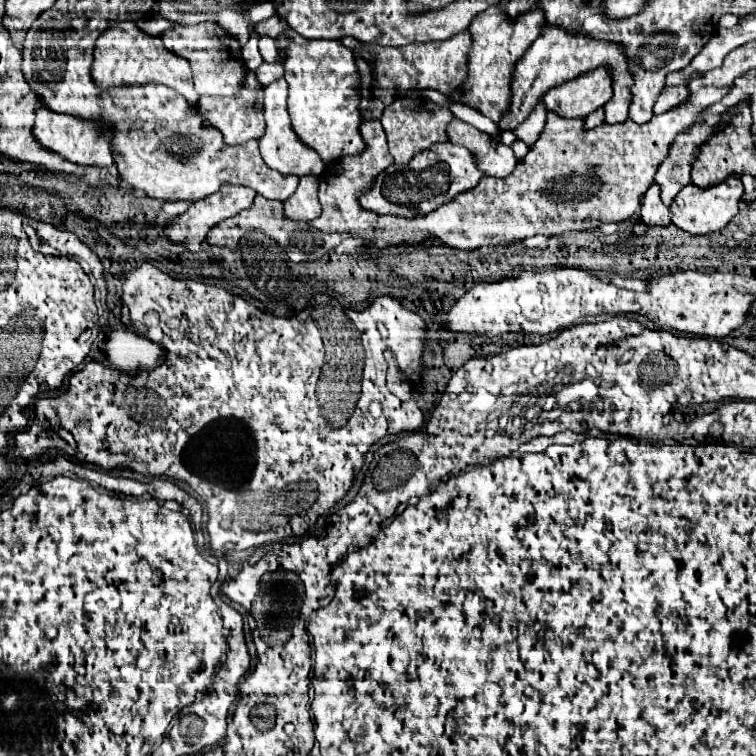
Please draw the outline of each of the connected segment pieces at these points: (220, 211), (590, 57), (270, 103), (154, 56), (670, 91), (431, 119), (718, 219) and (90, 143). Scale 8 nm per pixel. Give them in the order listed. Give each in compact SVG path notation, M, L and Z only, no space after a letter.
M221 185L219 191L195 201L189 205L189 209L185 213L181 213L179 217L167 221L165 225L165 237L171 241L171 243L179 243L183 245L187 251L191 253L197 253L201 251L201 243L205 241L205 235L211 227L215 227L219 221L223 219L229 219L229 217L235 217L239 211L251 207L251 201L257 193L253 189L247 189L247 187L239 187L239 185Z
M543 27L539 39L535 39L531 49L527 49L527 53L517 61L511 73L511 103L497 127L501 131L513 131L519 123L527 119L527 113L533 111L533 107L541 101L541 97L549 89L563 85L597 67L609 69L609 75L613 81L613 97L603 106L605 123L611 123L611 125L623 123L627 119L629 99L631 99L631 91L629 91L631 75L627 73L627 61L623 61L623 51L615 49L615 45L607 45L605 41L597 41L585 35L573 35L559 27Z
M277 79L271 85L265 87L265 121L267 121L267 131L265 135L259 139L259 149L261 149L261 157L267 163L267 167L283 173L283 175L307 175L307 173L315 173L321 175L325 163L319 161L319 155L313 149L307 149L305 145L301 145L301 141L295 137L295 131L291 129L291 119L285 107L287 101L287 81L285 79Z
M119 21L111 25L111 29L101 33L101 37L95 41L93 57L95 59L91 65L91 77L99 89L107 91L109 87L163 83L175 89L179 95L183 95L189 107L195 107L199 101L199 95L195 93L191 85L191 69L187 61L183 61L181 57L175 57L173 53L167 53L159 37L143 33L133 21Z
M693 73L687 81L679 83L679 85L665 85L661 89L661 93L659 93L659 99L657 99L655 107L653 107L653 115L661 115L661 113L665 113L669 109L675 109L677 105L683 105L689 99L689 95L691 95L689 81L691 79L697 79L697 77L703 77L703 75Z
M397 99L393 105L389 105L383 111L383 117L381 117L381 125L387 135L389 151L395 163L407 163L413 159L413 155L431 149L435 143L449 141L447 127L451 121L453 121L453 113L449 107L433 105L427 99L419 99L419 103L415 103L413 107L405 107L403 99Z
M727 177L723 183L709 189L699 189L697 185L689 185L675 197L674 204L670 208L671 221L689 235L707 235L719 231L737 215L741 195L743 195L743 183L737 177Z
M37 109L35 125L33 125L33 137L35 141L53 153L59 153L63 159L77 163L77 165L95 165L95 167L111 167L113 157L109 151L109 141L111 129L95 129L95 125L87 125L85 121L75 121L75 117L59 117L57 113L45 113L45 109Z

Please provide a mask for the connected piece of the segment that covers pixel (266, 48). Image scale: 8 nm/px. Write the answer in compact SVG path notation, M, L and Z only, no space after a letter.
M269 36L259 37L258 48L261 55L263 55L263 61L267 63L277 63L279 55L275 53L275 41Z

